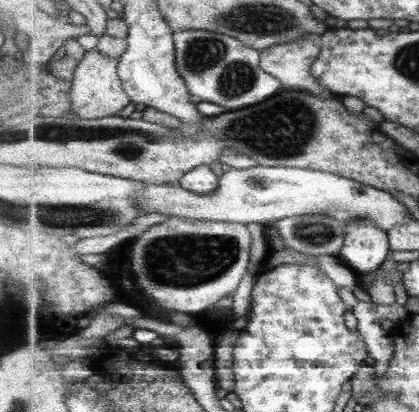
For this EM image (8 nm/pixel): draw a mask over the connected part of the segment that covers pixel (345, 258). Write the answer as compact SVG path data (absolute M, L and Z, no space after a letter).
M368 219L348 221L340 260L360 275L378 271L391 250L389 234Z

